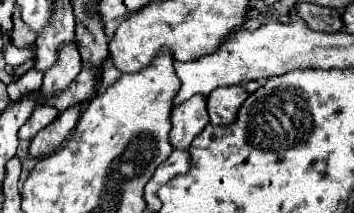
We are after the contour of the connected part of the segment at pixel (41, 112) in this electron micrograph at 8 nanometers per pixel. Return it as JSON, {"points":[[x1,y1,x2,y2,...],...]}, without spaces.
{"points":[[38,105,32,113,32,117,20,127,20,139,26,139,30,141,40,129,48,127,56,117,60,115,60,111,56,111,52,105]]}

